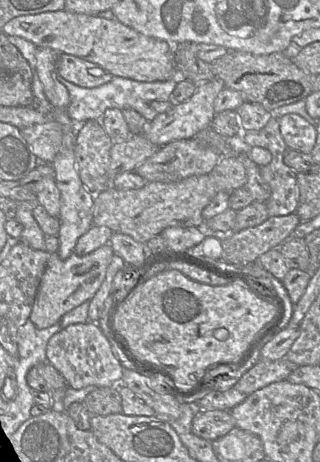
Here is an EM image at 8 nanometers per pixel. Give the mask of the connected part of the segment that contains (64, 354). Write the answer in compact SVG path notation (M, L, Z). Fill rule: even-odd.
M88 321L61 329L48 340L45 357L46 361L62 375L66 385L75 390L90 385L97 388L117 386L121 381L123 367L97 323Z

